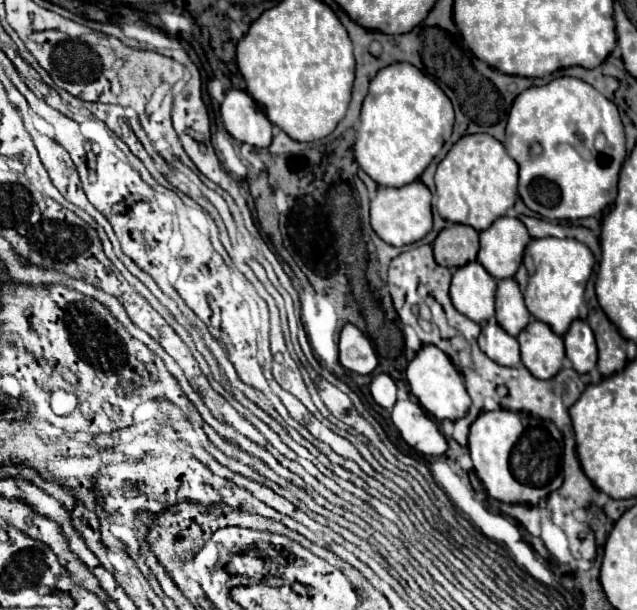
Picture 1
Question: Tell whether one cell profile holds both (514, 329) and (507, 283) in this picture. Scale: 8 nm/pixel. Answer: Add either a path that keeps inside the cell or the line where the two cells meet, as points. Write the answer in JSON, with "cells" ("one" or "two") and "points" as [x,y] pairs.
{"cells":"one","points":[[506,306]]}

